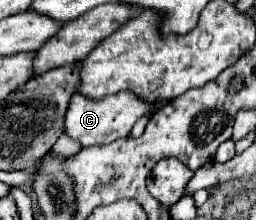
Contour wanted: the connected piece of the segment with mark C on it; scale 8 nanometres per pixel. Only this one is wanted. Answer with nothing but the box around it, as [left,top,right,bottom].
[64,92,154,148]

